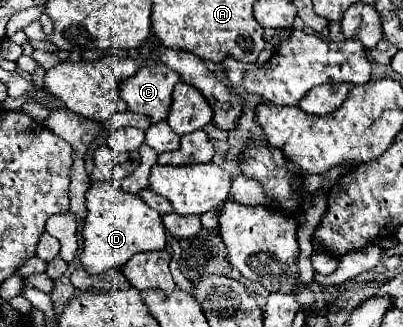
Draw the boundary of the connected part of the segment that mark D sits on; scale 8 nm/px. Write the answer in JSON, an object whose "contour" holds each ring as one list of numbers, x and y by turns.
{"contour":[[92,183,86,191,86,209,88,215,82,225,84,249,80,261,88,273,100,275,112,269,122,269,136,253,166,249,166,231,160,213,148,207,138,195,124,193,118,183]]}

